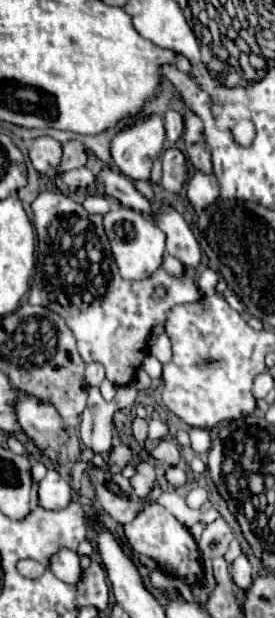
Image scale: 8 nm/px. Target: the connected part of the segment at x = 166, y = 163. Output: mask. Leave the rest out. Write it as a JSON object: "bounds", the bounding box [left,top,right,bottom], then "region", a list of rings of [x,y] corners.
{"bounds":[162,147,188,193],"region":[[[168,147],[162,155],[162,187],[168,193],[178,193],[188,177],[188,167],[186,167],[186,157],[178,147]]]}

